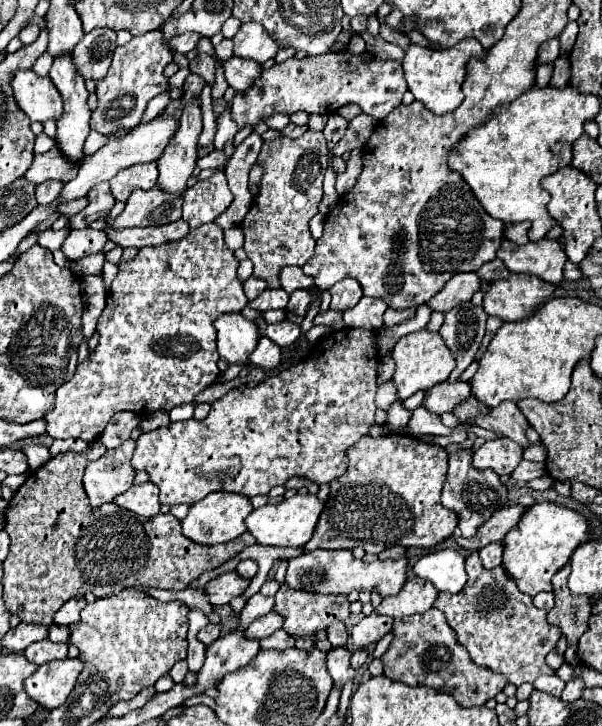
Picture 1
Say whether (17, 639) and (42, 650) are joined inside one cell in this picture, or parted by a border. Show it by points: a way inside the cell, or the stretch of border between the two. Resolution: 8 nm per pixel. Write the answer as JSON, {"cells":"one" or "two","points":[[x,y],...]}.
{"cells":"two","points":[[24,652],[25,649],[29,647],[29,645],[32,645],[37,641],[44,641],[45,639],[49,638]]}

